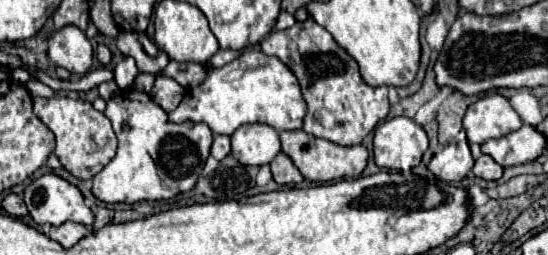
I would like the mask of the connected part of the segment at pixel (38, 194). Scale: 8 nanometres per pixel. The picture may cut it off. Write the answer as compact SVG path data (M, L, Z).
M45 174L33 180L25 188L23 200L31 218L41 226L61 226L63 222L93 226L95 222L93 212L83 202L83 194L73 184L55 174Z

